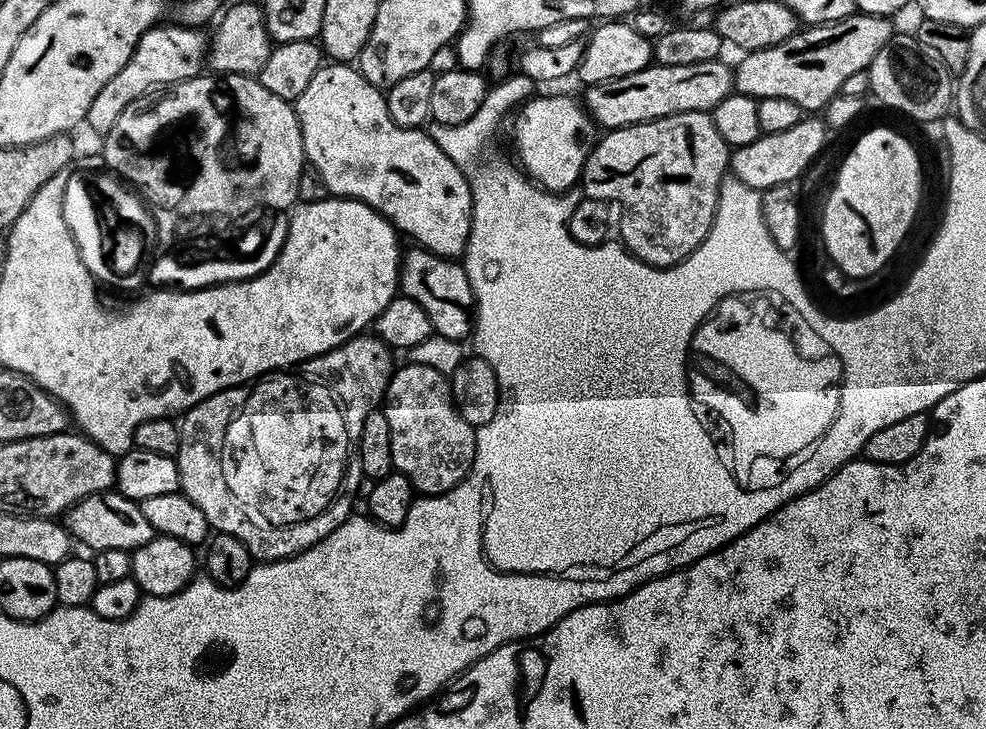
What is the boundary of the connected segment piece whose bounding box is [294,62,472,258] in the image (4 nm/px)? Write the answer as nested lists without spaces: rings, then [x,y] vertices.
[[[348,62],[325,63],[314,74],[314,78],[310,78],[310,86],[306,86],[306,90],[302,90],[300,97],[294,101],[294,107],[300,123],[300,133],[304,139],[304,155],[307,163],[318,170],[322,182],[328,187],[328,191],[333,197],[361,200],[363,204],[370,205],[375,212],[379,212],[396,229],[397,233],[404,235],[405,232],[410,239],[416,240],[412,242],[434,254],[449,258],[463,257],[464,248],[470,238],[470,226],[472,225],[472,186],[468,183],[467,176],[464,175],[462,169],[454,166],[454,162],[450,162],[450,158],[446,158],[446,154],[442,154],[439,143],[433,140],[427,131],[420,128],[403,128],[394,122],[394,118],[390,118],[385,93],[381,89],[375,88],[370,82],[366,82],[366,78],[360,73],[359,67]]]

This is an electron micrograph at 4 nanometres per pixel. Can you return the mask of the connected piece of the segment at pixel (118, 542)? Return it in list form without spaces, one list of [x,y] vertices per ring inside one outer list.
[[[119,490],[95,492],[82,498],[68,509],[62,523],[77,545],[85,544],[93,553],[102,550],[126,550],[133,552],[138,546],[146,546],[153,538],[149,520],[142,515],[139,503],[126,498]]]

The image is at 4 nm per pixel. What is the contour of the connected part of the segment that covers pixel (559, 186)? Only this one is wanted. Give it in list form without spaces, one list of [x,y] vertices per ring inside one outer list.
[[[540,95],[525,100],[515,113],[516,121],[512,124],[512,140],[516,143],[515,159],[529,180],[547,192],[564,194],[572,187],[577,187],[580,172],[584,169],[586,144],[584,148],[580,131],[584,128],[586,112],[568,96]]]

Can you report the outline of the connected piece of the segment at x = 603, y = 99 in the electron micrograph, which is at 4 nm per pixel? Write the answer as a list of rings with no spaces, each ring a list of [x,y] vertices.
[[[723,59],[712,61],[694,62],[693,65],[668,66],[653,62],[647,68],[638,70],[634,74],[626,74],[622,78],[607,80],[601,84],[589,84],[583,89],[583,107],[587,115],[592,116],[601,124],[601,129],[611,130],[625,128],[631,124],[641,124],[647,120],[657,120],[673,116],[679,112],[708,112],[722,102],[722,98],[731,96],[734,91],[734,72],[731,67],[723,64]]]

